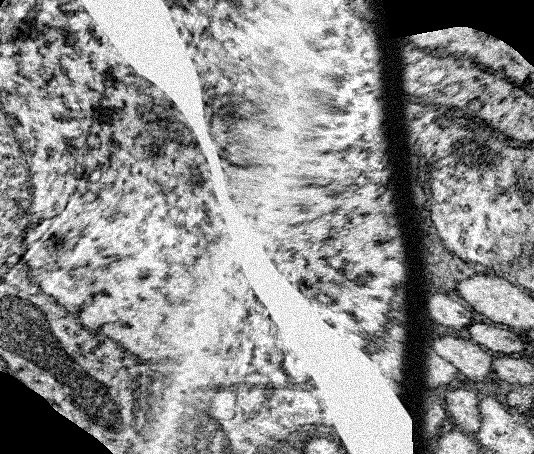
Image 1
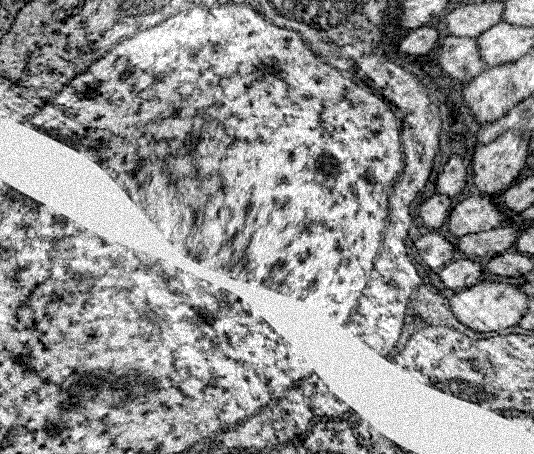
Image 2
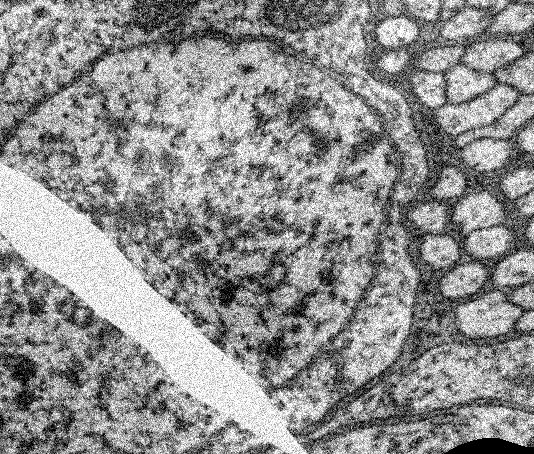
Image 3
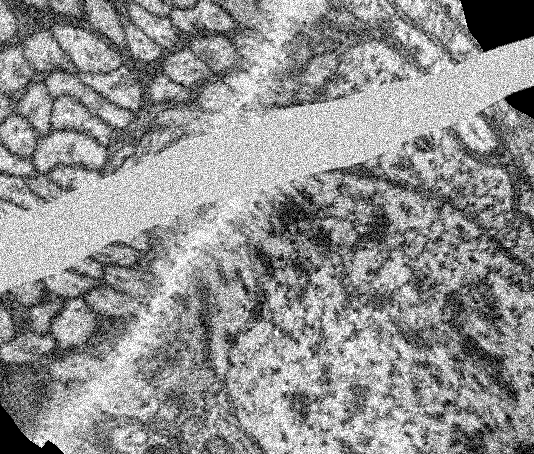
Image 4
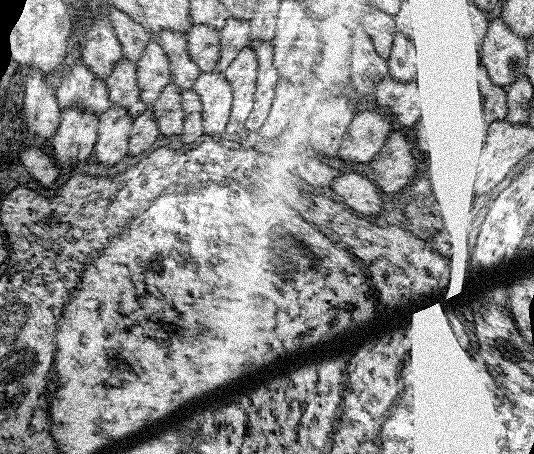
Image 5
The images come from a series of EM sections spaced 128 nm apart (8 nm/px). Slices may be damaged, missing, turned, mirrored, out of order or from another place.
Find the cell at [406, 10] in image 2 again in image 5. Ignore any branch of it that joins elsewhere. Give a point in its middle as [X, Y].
[111, 144]

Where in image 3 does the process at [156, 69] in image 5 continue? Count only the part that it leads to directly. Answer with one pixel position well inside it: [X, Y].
[468, 22]

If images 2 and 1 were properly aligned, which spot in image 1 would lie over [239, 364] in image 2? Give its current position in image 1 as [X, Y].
[371, 122]

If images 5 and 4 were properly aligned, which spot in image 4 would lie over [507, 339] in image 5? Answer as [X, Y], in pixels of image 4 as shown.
[522, 131]

